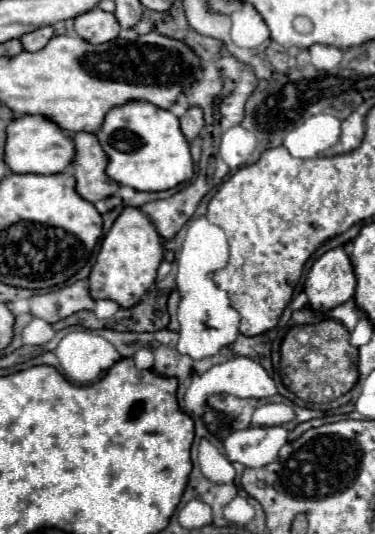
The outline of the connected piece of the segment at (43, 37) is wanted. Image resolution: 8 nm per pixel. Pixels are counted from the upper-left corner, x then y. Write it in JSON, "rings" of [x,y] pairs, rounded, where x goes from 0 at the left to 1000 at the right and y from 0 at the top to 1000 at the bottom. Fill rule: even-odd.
{"rings":[[[117,49],[107,56],[91,56],[80,64],[64,64],[53,71],[53,79],[59,79],[59,90],[69,97],[96,97],[96,94],[117,90],[139,67],[144,67],[144,52],[139,49]]]}

